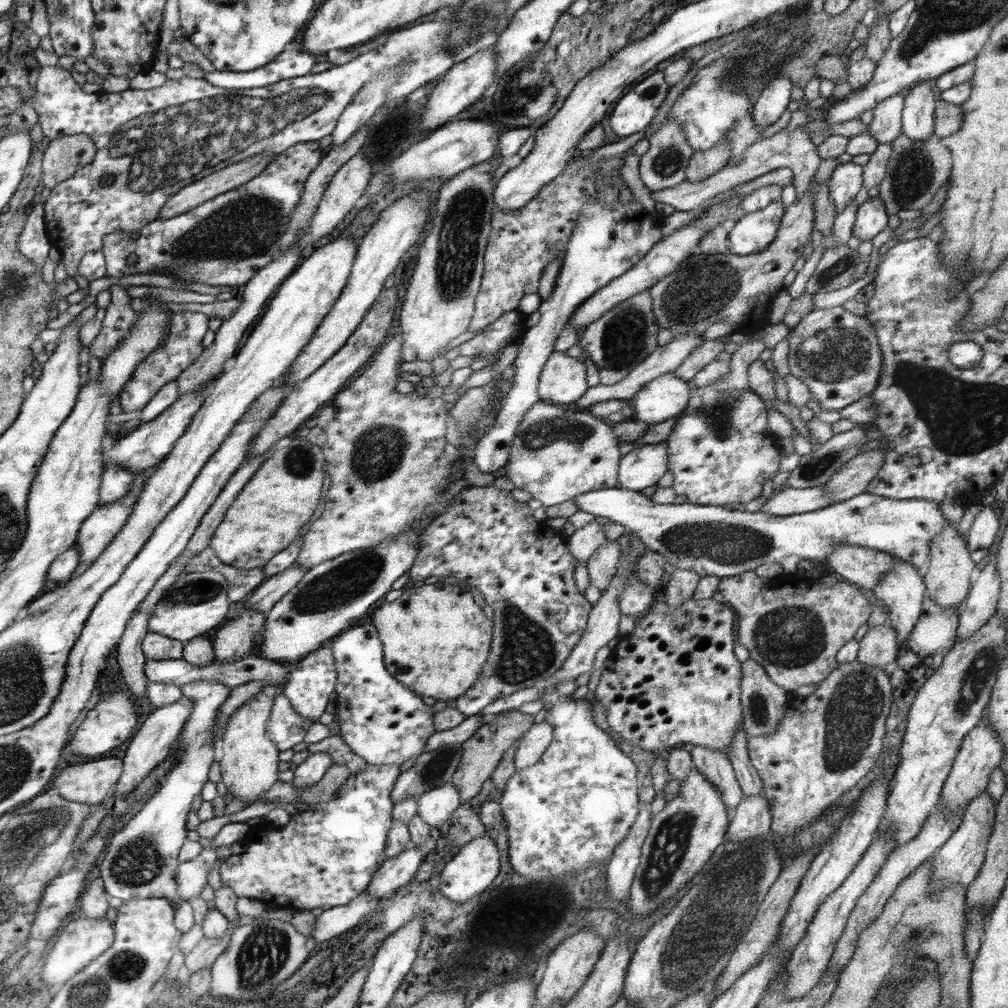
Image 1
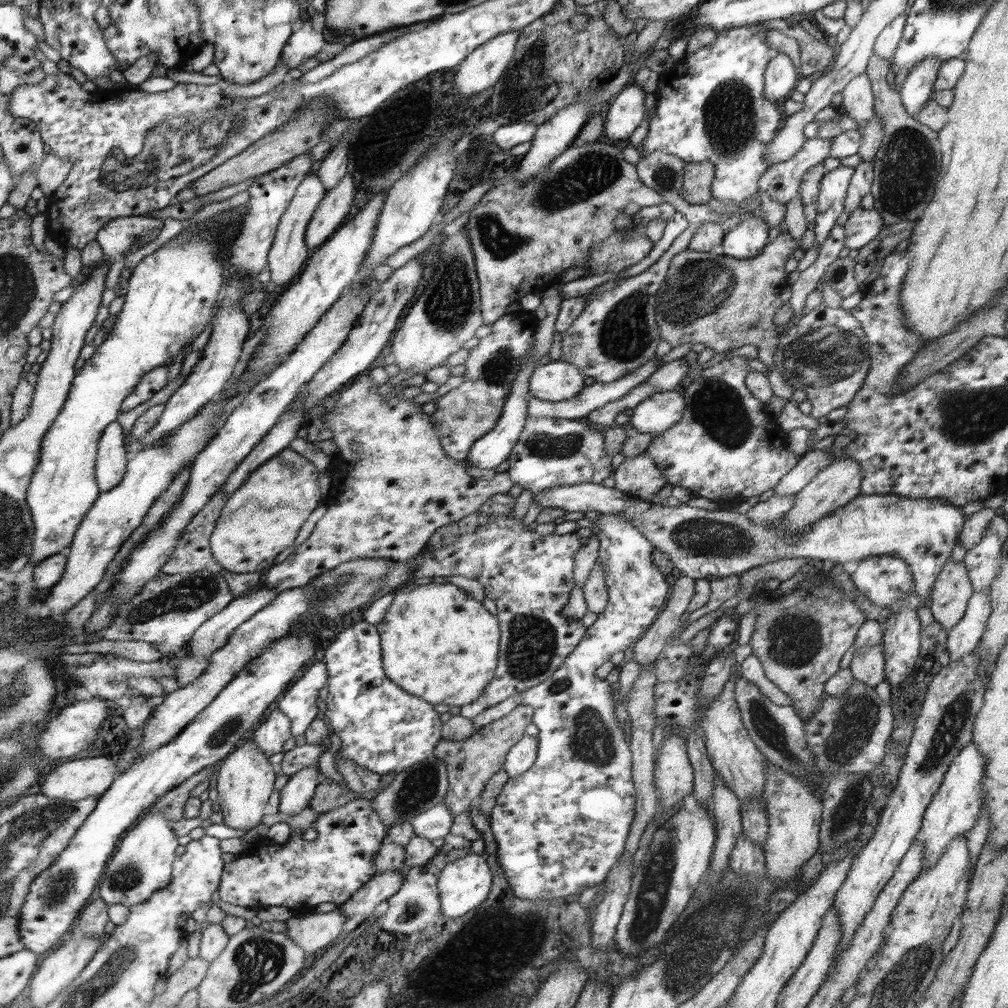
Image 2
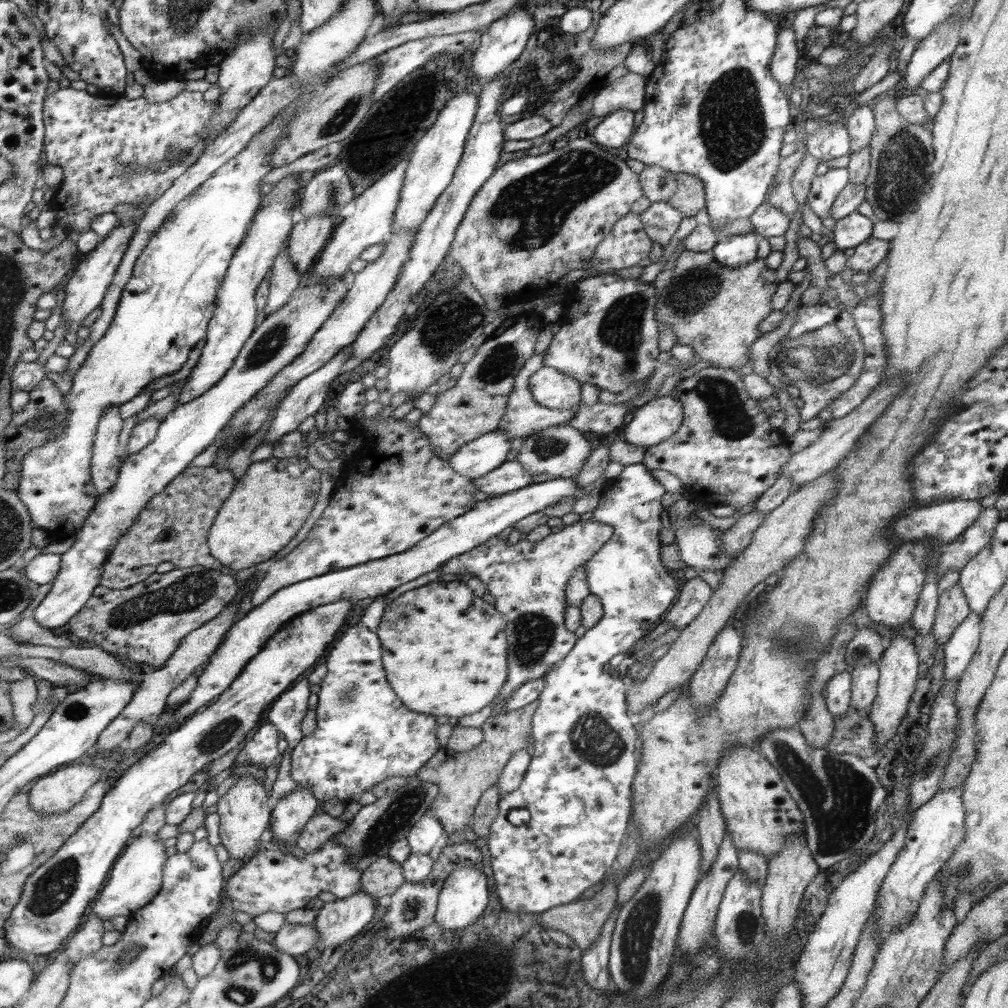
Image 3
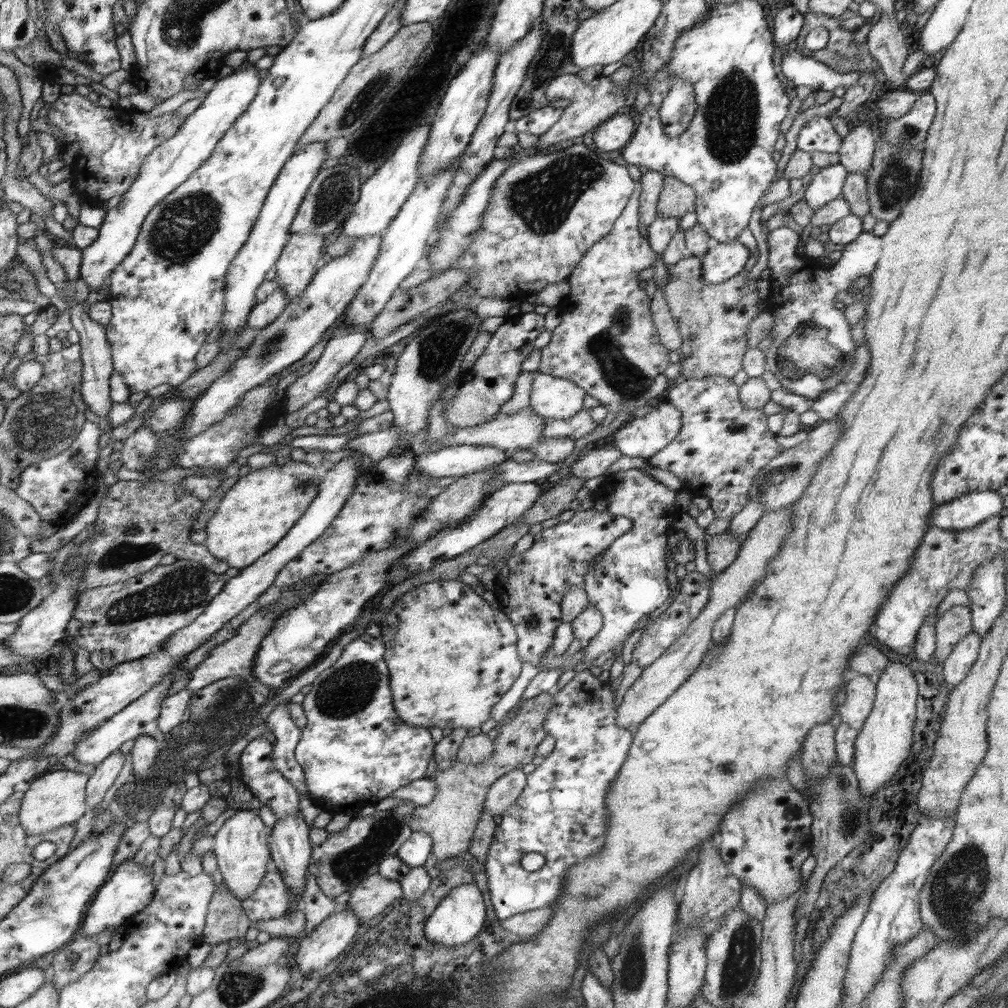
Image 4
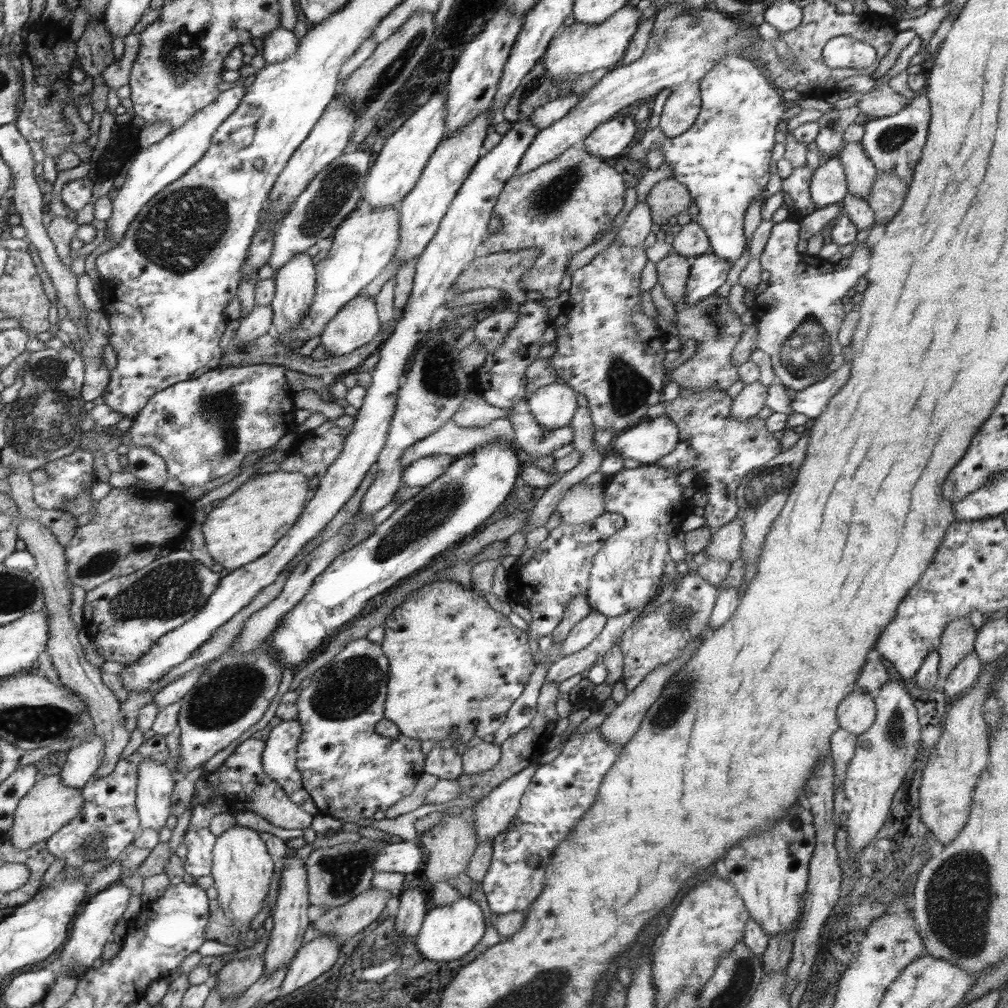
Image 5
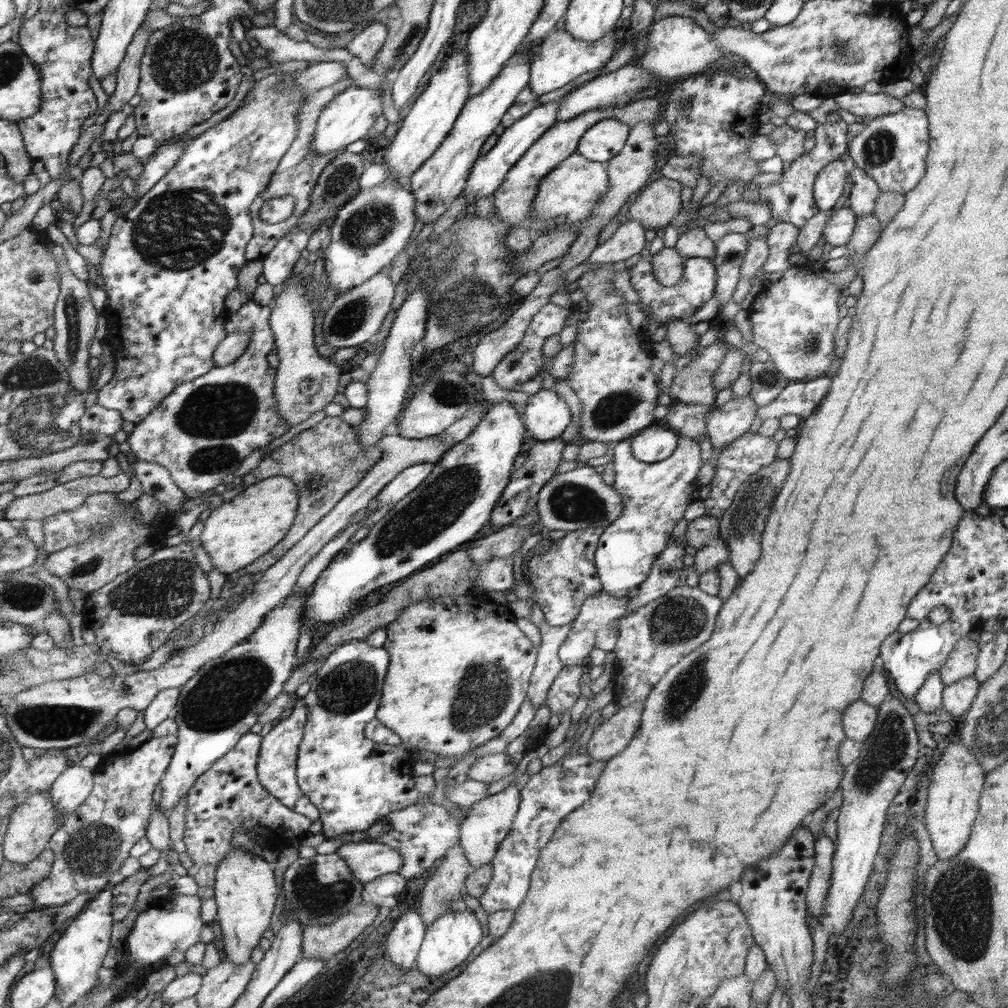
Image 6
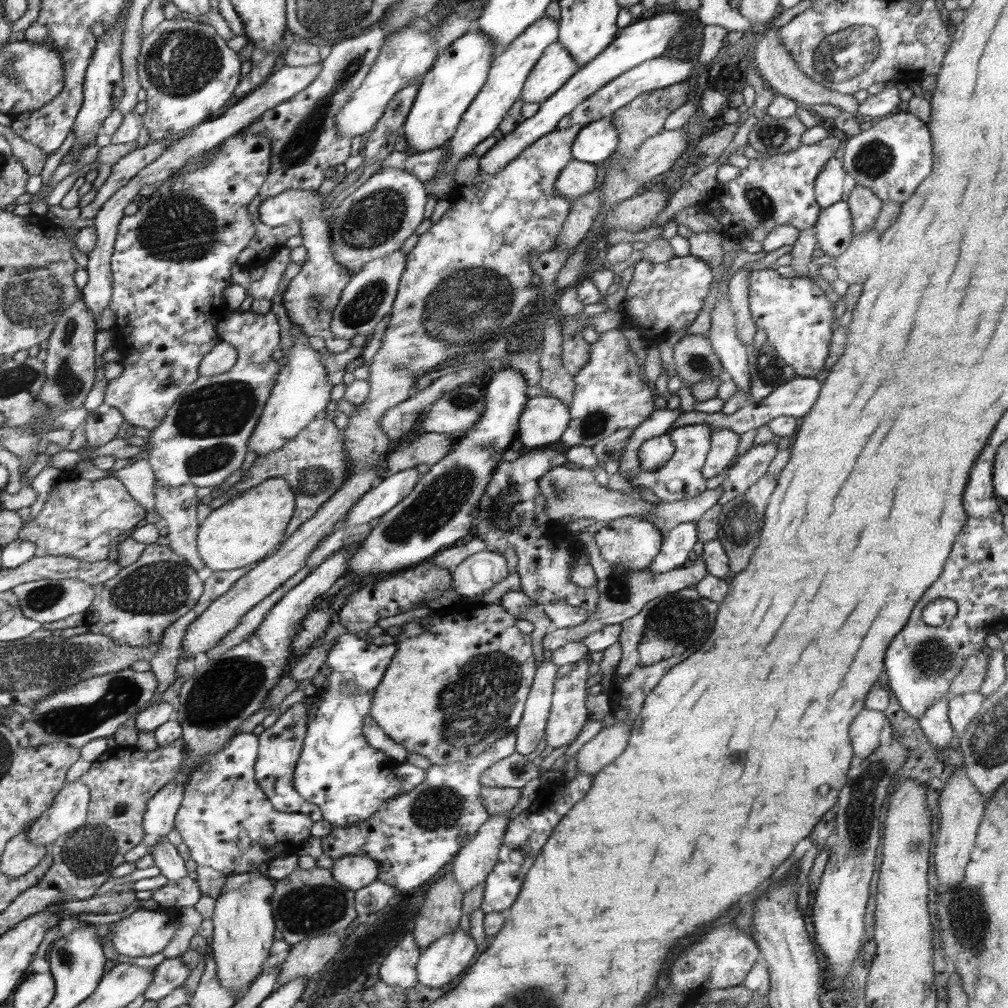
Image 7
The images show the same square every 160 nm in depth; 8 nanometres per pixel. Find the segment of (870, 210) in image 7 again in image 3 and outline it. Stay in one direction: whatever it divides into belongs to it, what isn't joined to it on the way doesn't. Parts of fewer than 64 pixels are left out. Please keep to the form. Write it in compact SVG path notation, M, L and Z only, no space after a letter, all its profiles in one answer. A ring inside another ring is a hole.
M872 102L866 105L856 103L854 111L845 117L845 126L851 138L850 155L865 146L869 146L875 129L875 114L872 108Z

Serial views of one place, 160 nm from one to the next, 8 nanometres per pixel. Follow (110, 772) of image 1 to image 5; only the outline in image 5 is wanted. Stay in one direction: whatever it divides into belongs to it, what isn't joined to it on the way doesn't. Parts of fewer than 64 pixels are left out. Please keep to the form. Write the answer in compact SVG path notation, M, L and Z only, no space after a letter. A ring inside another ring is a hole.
M59 774L39 776L34 786L20 799L15 810L9 841L16 850L28 850L39 842L48 841L63 826L69 824L82 810L84 798L80 788L66 786Z

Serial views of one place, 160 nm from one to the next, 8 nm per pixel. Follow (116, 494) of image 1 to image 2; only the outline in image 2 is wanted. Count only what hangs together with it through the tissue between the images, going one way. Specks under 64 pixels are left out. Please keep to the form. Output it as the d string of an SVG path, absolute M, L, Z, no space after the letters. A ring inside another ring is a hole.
M112 422L98 442L97 484L101 492L112 490L120 484L128 458L126 458L126 436L118 422Z

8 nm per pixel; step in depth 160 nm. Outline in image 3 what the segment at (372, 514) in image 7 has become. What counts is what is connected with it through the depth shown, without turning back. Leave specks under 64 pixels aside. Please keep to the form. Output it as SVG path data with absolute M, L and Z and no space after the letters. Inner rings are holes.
M491 431L464 444L449 459L458 474L467 478L481 478L507 462L508 452L514 447L506 431Z

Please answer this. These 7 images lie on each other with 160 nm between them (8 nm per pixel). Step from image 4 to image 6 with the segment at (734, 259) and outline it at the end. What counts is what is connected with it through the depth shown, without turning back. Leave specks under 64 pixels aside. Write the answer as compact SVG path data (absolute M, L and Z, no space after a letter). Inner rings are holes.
M642 258L630 270L631 285L640 296L642 312L658 322L666 324L667 320L682 318L689 320L703 304L714 296L714 284L717 284L717 268L709 258L685 258L681 280L675 285L660 284L652 273L652 264L648 258Z

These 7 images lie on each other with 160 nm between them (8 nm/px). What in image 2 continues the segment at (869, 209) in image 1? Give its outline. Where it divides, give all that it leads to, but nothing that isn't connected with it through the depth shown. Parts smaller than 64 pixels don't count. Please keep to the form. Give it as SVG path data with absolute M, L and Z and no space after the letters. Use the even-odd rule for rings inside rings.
M861 207L851 212L843 227L845 247L854 250L874 240L885 227L885 222L876 209L869 210Z

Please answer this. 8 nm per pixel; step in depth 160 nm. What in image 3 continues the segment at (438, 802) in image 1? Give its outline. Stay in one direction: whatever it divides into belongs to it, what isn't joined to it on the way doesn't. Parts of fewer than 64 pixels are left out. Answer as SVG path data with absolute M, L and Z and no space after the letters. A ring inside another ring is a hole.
M423 816L410 829L405 839L408 841L411 853L428 854L442 836L444 836L444 827L438 820L433 816Z

